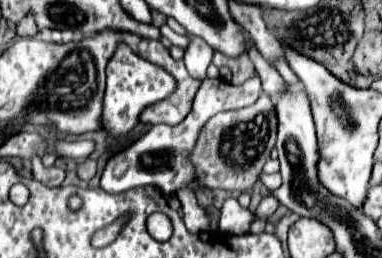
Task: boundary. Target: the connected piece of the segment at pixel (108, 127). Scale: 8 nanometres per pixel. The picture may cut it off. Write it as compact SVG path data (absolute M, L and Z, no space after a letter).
M118 44L112 60L106 66L106 92L100 114L102 130L112 138L128 134L140 122L140 114L144 108L168 98L174 90L176 90L176 80L168 70L140 58L126 44Z

